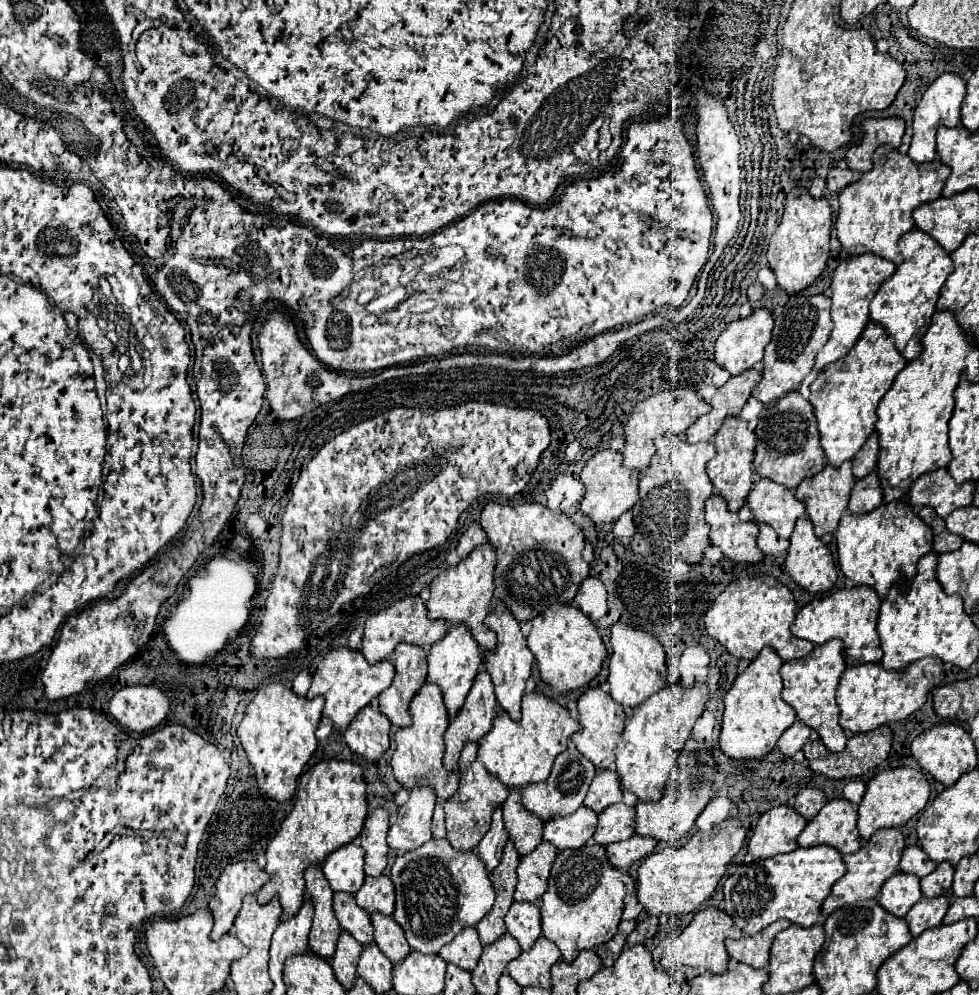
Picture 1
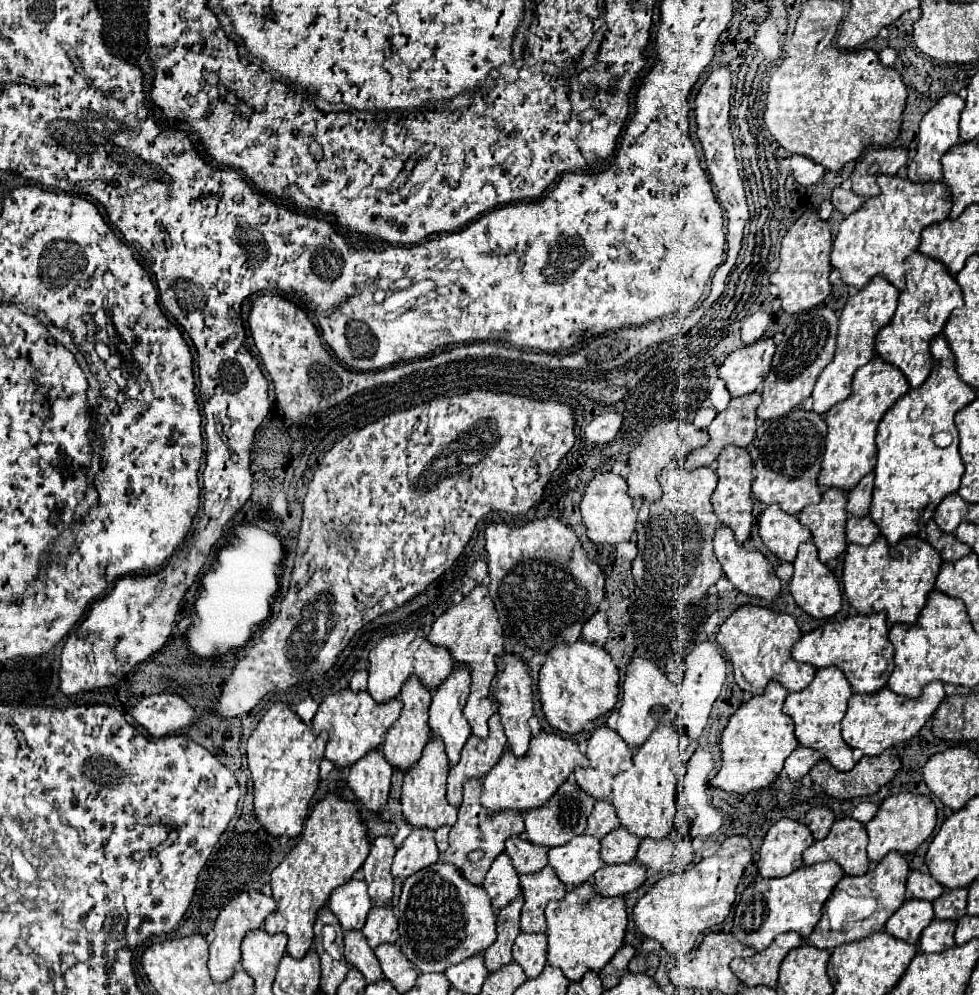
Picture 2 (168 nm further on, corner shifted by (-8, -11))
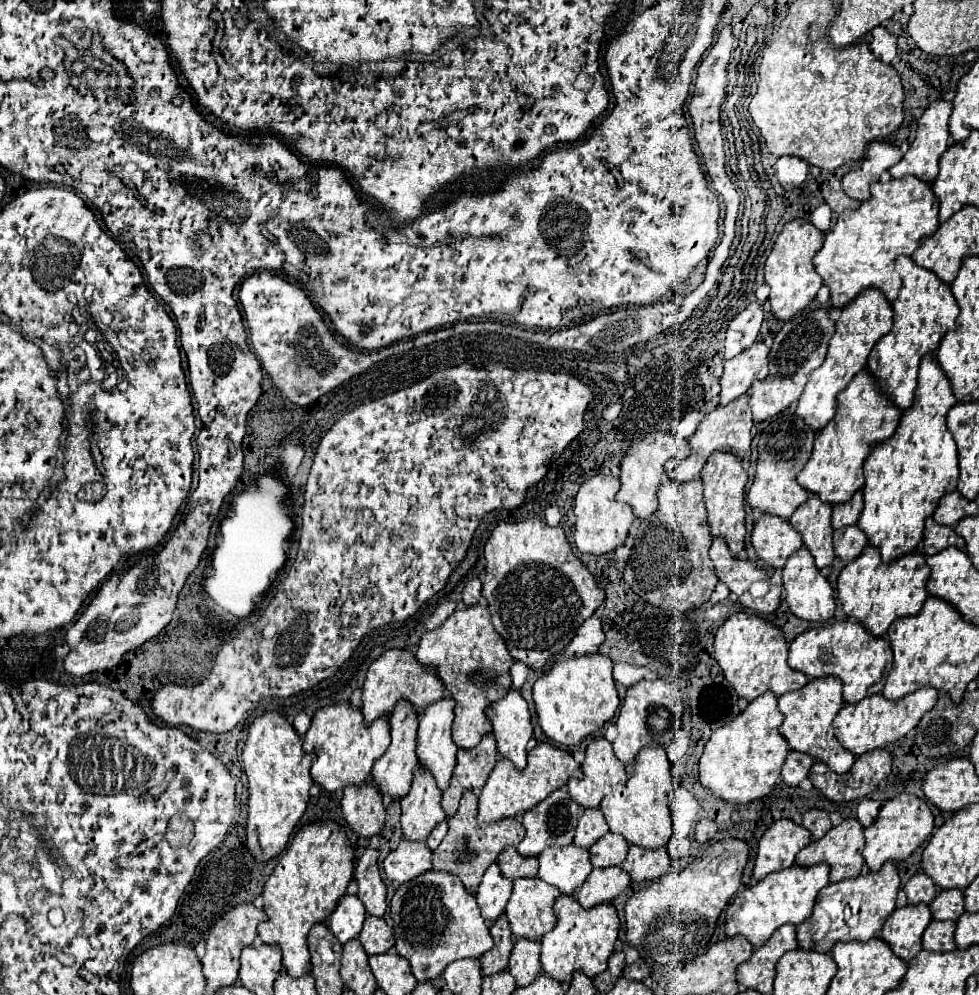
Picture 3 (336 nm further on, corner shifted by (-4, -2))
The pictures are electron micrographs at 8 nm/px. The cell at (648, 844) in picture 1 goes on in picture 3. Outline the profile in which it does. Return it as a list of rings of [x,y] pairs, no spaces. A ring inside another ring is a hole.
[[[606,867],[606,869],[594,869],[590,877],[584,881],[582,889],[576,893],[576,899],[582,907],[594,907],[598,903],[612,901],[616,895],[620,895],[628,885],[630,877],[626,877],[622,867]]]

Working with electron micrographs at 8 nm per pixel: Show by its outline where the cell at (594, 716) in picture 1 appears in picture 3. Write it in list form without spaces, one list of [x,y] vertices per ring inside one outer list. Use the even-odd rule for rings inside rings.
[[[604,737],[590,741],[586,749],[586,759],[582,763],[582,779],[572,777],[568,781],[568,793],[582,807],[598,807],[602,797],[612,789],[612,785],[626,783],[626,767],[612,751],[612,743]]]

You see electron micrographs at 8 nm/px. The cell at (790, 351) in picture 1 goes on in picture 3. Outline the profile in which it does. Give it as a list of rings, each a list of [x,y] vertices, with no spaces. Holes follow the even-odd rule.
[[[806,307],[802,309],[802,313],[798,313],[798,317],[784,323],[784,327],[774,337],[774,345],[770,349],[770,375],[762,381],[754,381],[754,385],[750,387],[748,405],[754,413],[754,421],[770,419],[798,401],[810,373],[824,363],[828,341],[832,339],[832,335],[834,321],[830,319],[830,313],[826,309]]]

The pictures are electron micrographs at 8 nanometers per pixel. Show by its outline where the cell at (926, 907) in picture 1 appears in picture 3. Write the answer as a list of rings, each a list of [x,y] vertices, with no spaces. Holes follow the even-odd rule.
[[[930,921],[922,935],[922,947],[928,951],[952,951],[954,945],[954,921]]]

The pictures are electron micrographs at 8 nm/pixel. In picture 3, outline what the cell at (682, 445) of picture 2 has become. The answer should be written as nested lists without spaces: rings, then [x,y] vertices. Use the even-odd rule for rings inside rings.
[[[660,431],[660,433],[651,433],[646,435],[638,445],[630,447],[624,455],[624,459],[620,465],[620,481],[622,481],[622,489],[616,495],[618,501],[628,503],[634,509],[634,515],[640,519],[648,519],[656,507],[656,491],[660,485],[660,477],[664,471],[664,463],[670,457],[686,457],[690,453],[690,443],[688,439],[678,439],[674,437],[670,431]]]

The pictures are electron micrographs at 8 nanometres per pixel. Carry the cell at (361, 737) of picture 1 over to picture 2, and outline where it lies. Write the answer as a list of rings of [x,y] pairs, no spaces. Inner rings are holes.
[[[382,752],[366,754],[362,762],[356,762],[346,776],[346,784],[354,796],[368,808],[368,812],[382,812],[388,802],[392,766],[382,758]]]

